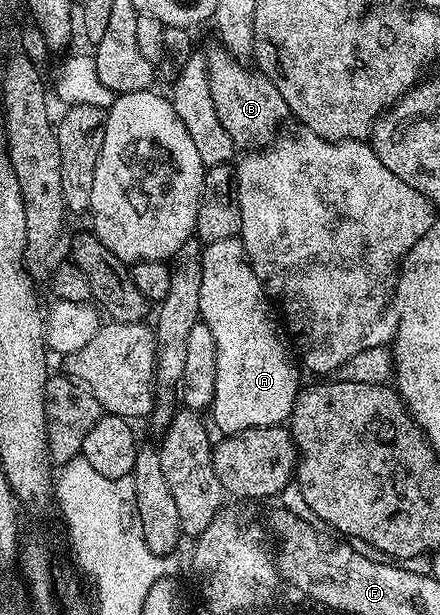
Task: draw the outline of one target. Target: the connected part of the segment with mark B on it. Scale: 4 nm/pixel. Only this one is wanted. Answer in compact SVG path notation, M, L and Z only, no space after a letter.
M213 46L213 50L206 54L208 79L210 96L214 99L214 112L218 112L222 128L230 132L230 140L241 151L251 152L269 145L281 133L280 125L289 121L286 100L282 100L278 88L274 88L274 84L265 74L251 65L241 64L223 46Z

